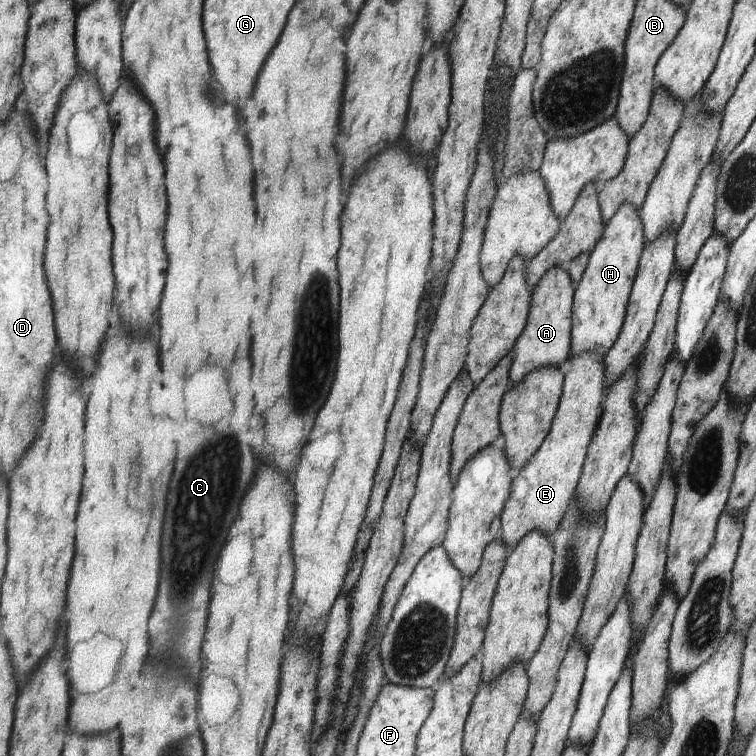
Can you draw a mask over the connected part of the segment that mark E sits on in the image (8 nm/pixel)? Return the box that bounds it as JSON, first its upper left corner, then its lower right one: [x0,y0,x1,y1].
[499,352,605,552]

